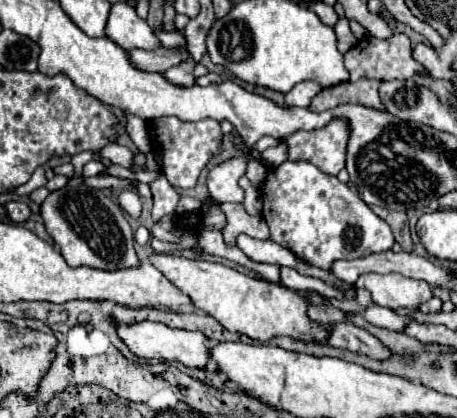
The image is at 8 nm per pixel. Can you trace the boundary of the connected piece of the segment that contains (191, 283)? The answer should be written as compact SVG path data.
M151 254L149 260L175 288L191 298L195 308L207 312L231 332L241 332L259 342L275 336L291 336L303 342L323 342L323 330L319 330L323 324L313 322L307 316L303 298L289 288L243 276L237 270L215 262L189 260L173 254Z

